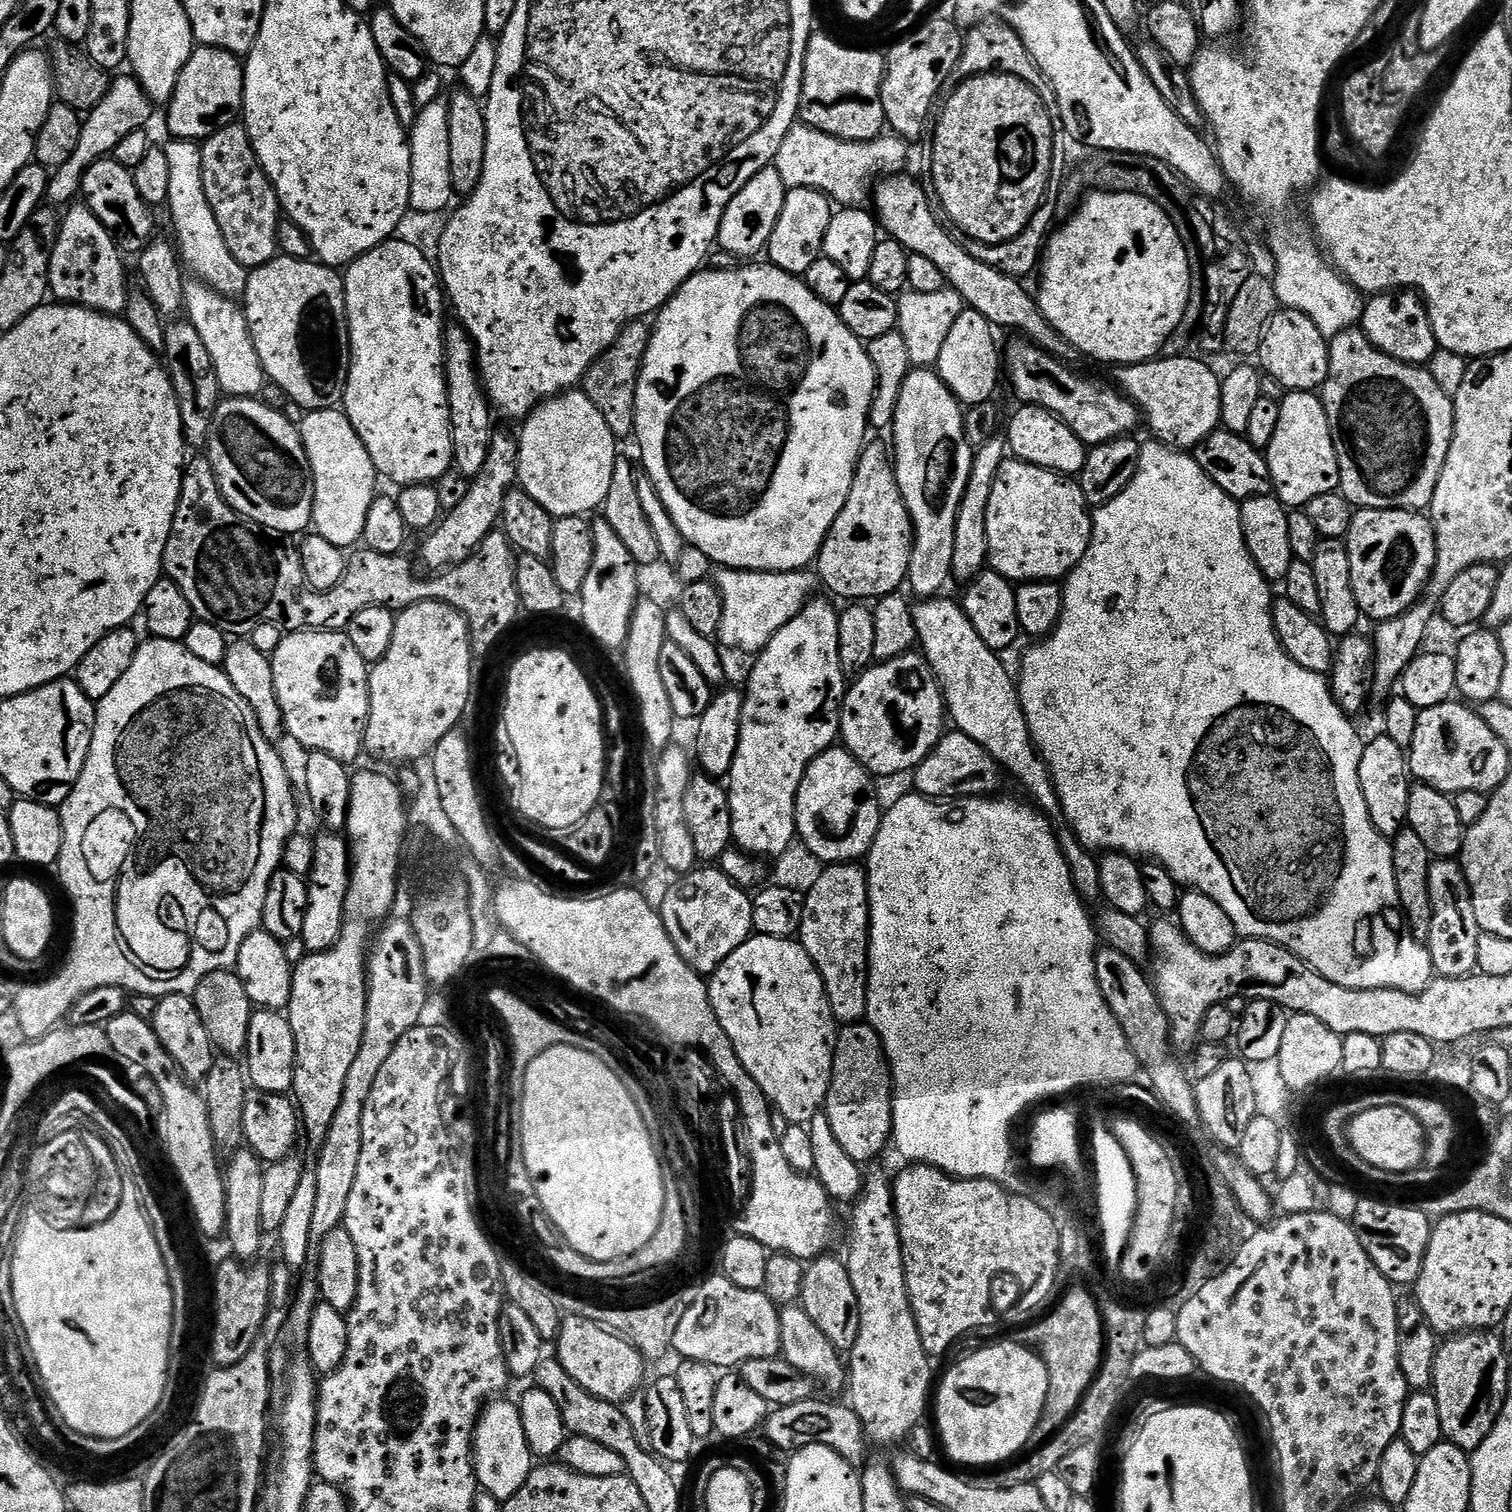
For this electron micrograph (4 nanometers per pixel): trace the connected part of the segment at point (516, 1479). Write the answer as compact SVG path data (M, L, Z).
M493 1398L484 1406L479 1420L476 1421L476 1435L472 1438L472 1458L476 1466L476 1479L479 1487L484 1488L497 1502L511 1498L518 1490L522 1490L522 1482L531 1474L534 1467L534 1457L526 1442L526 1430L522 1430L520 1409L505 1398Z

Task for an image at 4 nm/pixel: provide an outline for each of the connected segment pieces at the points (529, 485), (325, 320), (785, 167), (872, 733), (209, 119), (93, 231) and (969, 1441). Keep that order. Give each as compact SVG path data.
M564 390L559 396L551 396L549 400L543 400L532 409L529 416L525 416L519 425L518 443L518 477L519 487L538 506L546 509L553 518L562 516L587 517L588 512L603 509L606 502L606 494L610 490L610 477L614 475L614 466L618 459L616 453L616 437L606 426L606 418L598 414L598 406L590 402L590 398L582 390Z
M280 254L266 266L249 271L242 307L265 377L271 383L273 380L300 410L317 412L327 408L340 408L348 381L348 367L352 361L343 275L326 264L313 262L311 259L295 260Z
M797 122L786 134L782 146L778 146L774 166L778 170L778 174L782 174L782 182L787 189L813 188L823 192L837 205L860 206L865 203L863 200L867 196L869 199L870 189L874 182L905 171L904 163L908 160L908 148L909 145L895 134L881 134L874 140L854 142L853 140L839 140L830 134L822 134L810 126Z
M909 650L893 660L873 663L871 668L851 681L840 705L839 739L873 777L896 776L899 772L911 773L932 753L932 747L945 731L944 720L946 724L946 705L940 684L923 655Z
M197 47L186 62L176 83L172 99L166 105L168 111L168 136L178 140L203 142L220 128L237 123L244 110L244 65L241 57L221 48Z
M72 206L63 213L60 222L60 233L50 258L48 271L48 286L51 295L57 301L66 304L79 304L82 308L92 308L95 312L102 312L105 316L114 316L123 313L128 307L128 276L124 273L124 260L121 249L116 243L115 236L109 232L107 226L95 216L87 206Z
M1015 1342L992 1344L989 1348L980 1348L977 1352L970 1353L965 1360L958 1361L945 1374L944 1381L941 1384L939 1381L934 1392L938 1440L942 1448L948 1451L949 1458L953 1460L951 1463L1000 1466L1011 1461L1015 1452L1023 1453L1028 1448L1030 1434L1034 1434L1038 1426L1042 1406L1046 1406L1047 1389L1048 1375L1040 1357L1031 1348L1024 1348Z

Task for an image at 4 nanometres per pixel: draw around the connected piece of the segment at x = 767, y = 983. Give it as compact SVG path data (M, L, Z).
M753 934L730 958L726 958L711 973L708 996L714 1006L726 1038L734 1046L742 1066L758 1082L762 1094L775 1111L787 1118L789 1124L811 1124L823 1109L832 1077L832 1049L834 1047L834 1021L824 980L814 962L795 939L783 940Z

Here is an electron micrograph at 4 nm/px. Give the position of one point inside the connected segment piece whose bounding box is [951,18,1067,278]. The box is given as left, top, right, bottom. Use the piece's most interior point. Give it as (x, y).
(991, 46)

